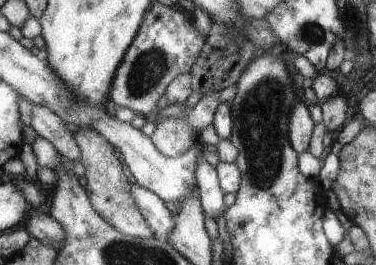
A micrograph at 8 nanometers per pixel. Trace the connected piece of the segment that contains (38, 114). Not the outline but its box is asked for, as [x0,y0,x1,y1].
[30,105,80,161]

